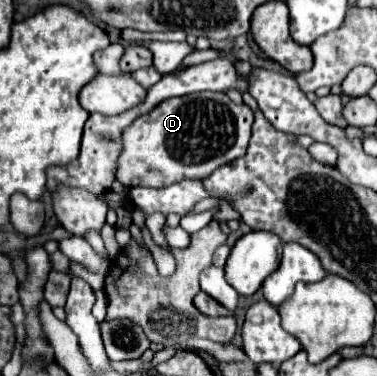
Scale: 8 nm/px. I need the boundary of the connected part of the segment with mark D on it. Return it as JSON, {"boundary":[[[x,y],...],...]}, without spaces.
{"boundary":[[[195,92],[167,98],[123,130],[123,150],[117,160],[115,178],[127,188],[165,188],[185,178],[207,178],[219,166],[247,152],[251,124],[251,108],[233,104],[223,92]]]}

